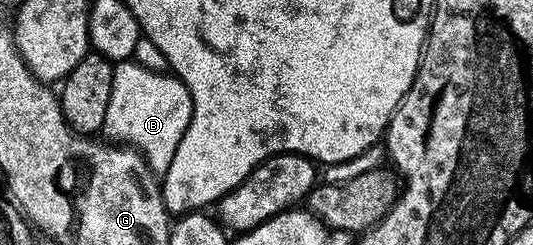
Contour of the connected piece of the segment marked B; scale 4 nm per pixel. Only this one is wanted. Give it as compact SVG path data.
M135 61L117 62L113 69L113 90L101 132L111 144L141 152L152 172L163 177L173 166L174 156L193 122L192 93L180 78L144 68Z

